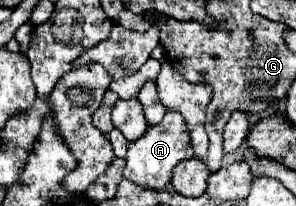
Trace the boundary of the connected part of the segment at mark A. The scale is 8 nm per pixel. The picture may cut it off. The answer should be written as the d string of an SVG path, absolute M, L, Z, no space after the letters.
M167 111L164 119L150 127L144 137L130 141L128 143L128 157L126 157L126 167L124 171L128 171L128 181L144 187L144 189L164 189L164 185L170 183L172 179L172 169L184 161L184 159L192 159L194 151L192 151L192 143L190 143L190 135L186 129L184 119L180 117L180 113L170 113Z

